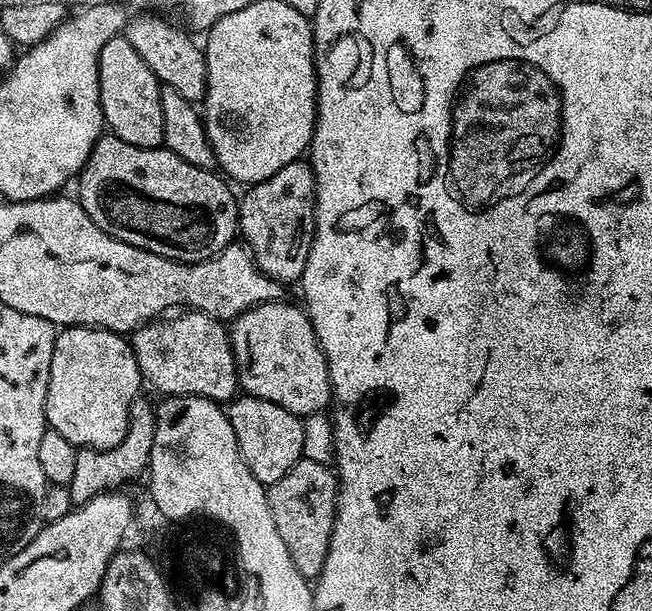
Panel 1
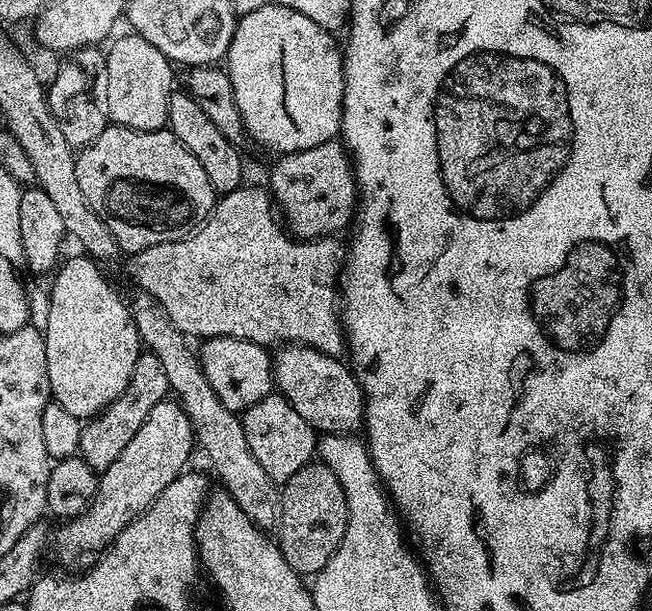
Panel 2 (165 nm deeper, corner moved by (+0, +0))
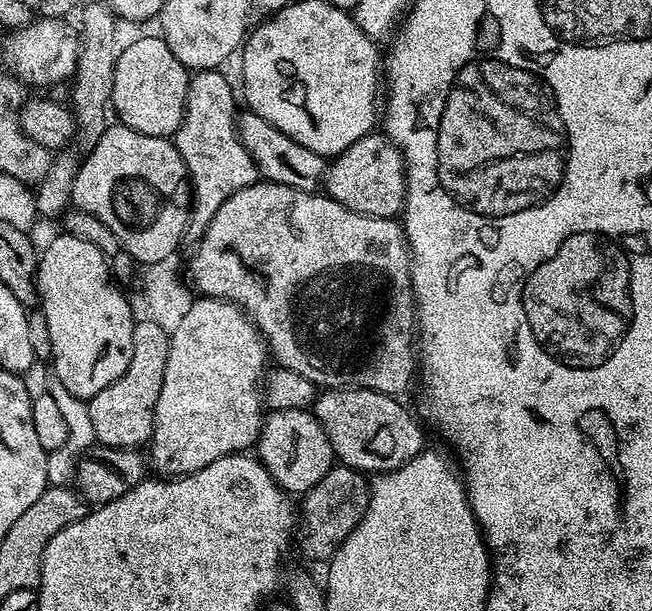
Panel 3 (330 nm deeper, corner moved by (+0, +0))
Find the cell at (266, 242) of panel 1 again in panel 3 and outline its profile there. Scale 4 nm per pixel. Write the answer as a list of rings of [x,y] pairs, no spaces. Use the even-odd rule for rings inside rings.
[[[373,130],[367,136],[358,138],[354,146],[346,146],[346,150],[331,157],[322,184],[327,195],[342,206],[363,216],[391,220],[403,211],[407,188],[404,156],[383,131]]]

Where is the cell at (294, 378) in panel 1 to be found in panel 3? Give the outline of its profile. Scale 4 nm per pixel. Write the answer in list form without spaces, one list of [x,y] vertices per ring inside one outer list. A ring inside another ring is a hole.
[[[330,388],[317,395],[314,415],[326,430],[333,457],[339,463],[356,472],[379,474],[402,466],[426,448],[421,421],[400,403],[395,396],[365,388]]]

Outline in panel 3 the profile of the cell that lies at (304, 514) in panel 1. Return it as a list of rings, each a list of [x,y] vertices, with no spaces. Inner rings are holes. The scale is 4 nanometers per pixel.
[[[336,462],[333,463],[331,470],[326,474],[326,478],[322,478],[322,482],[318,482],[318,486],[314,486],[310,491],[303,493],[304,505],[301,503],[298,508],[298,544],[300,540],[301,550],[310,559],[321,560],[321,562],[332,559],[332,556],[338,550],[338,546],[351,534],[354,526],[358,526],[362,514],[366,514],[368,486],[369,481],[366,479],[365,473],[356,472],[354,469]]]

